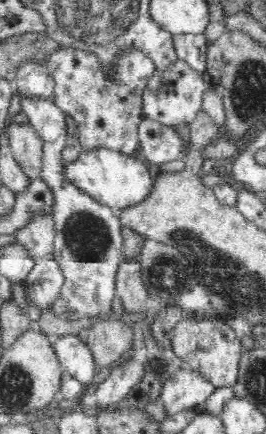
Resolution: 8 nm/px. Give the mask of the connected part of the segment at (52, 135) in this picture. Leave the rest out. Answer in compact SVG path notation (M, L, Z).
M18 92L16 99L23 114L29 120L28 125L32 131L42 140L42 164L39 179L47 186L51 193L52 213L54 214L55 238L52 247L51 258L60 266L63 276L63 284L59 296L52 303L50 312L63 321L85 322L85 320L103 321L113 312L113 302L116 295L116 274L119 265L124 261L124 240L121 229L124 227L118 213L101 205L89 194L86 194L75 182L66 176L66 164L63 162L63 148L66 146L65 115L55 106L52 99L40 96L27 95Z

